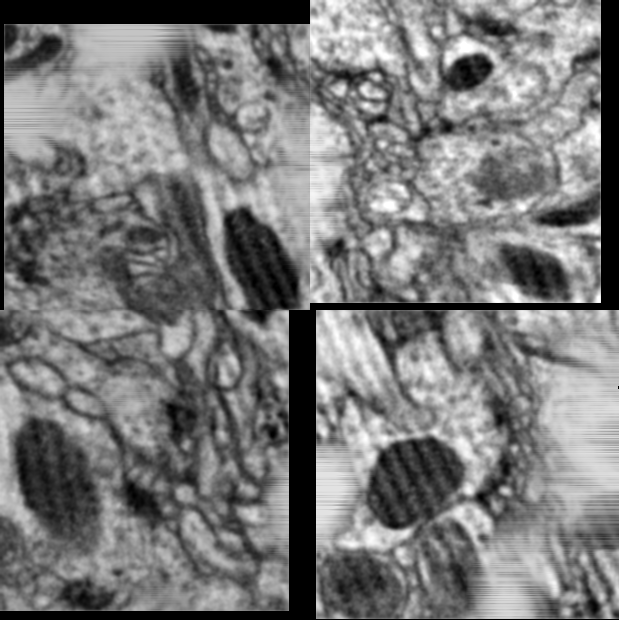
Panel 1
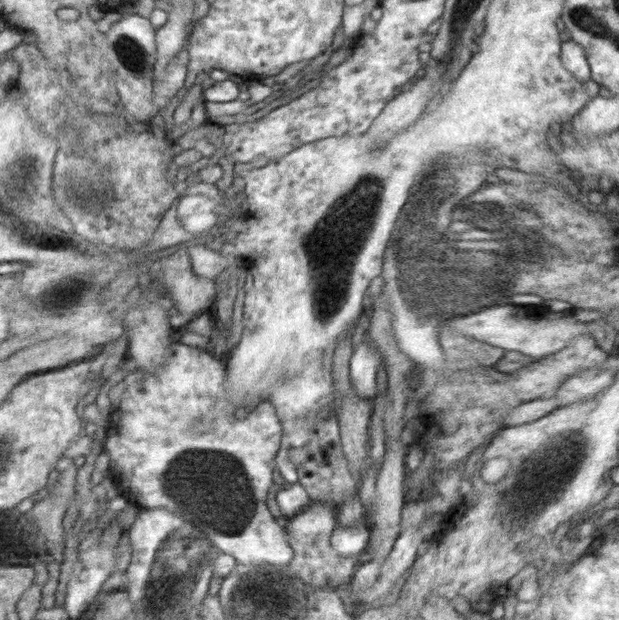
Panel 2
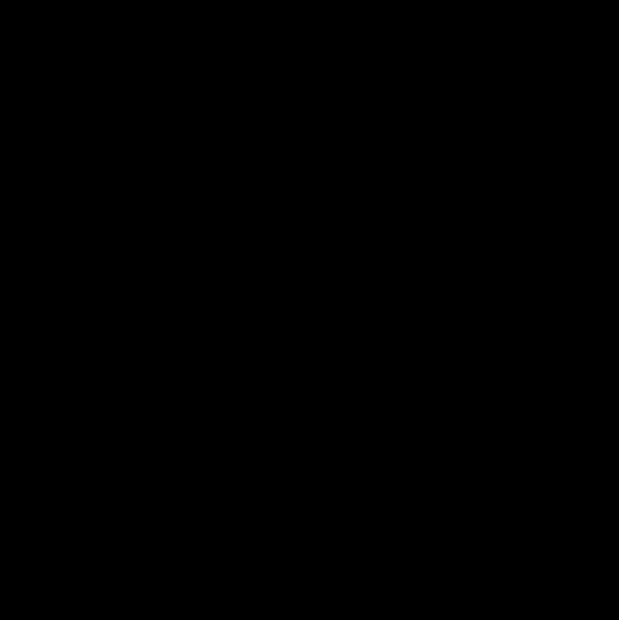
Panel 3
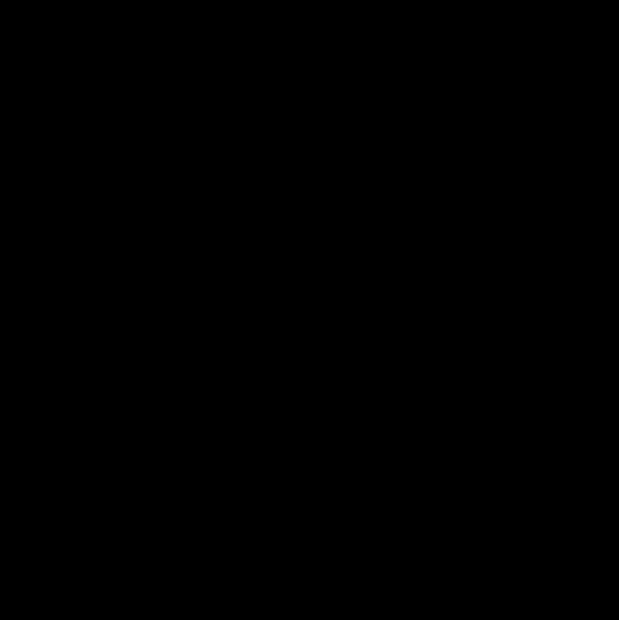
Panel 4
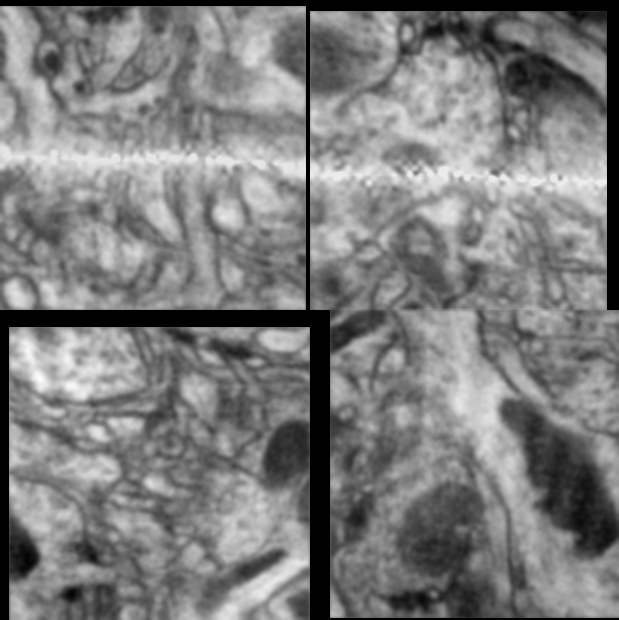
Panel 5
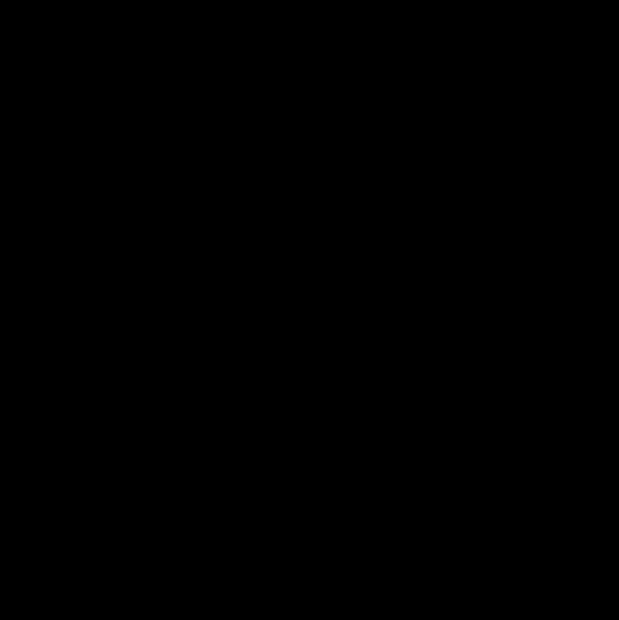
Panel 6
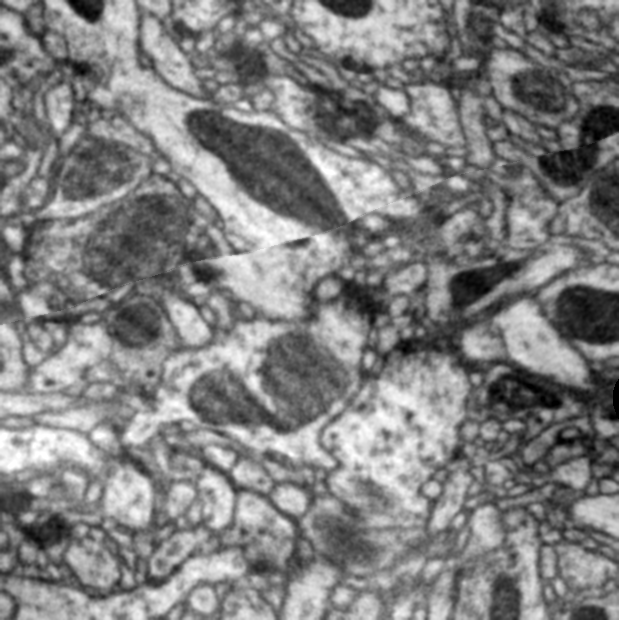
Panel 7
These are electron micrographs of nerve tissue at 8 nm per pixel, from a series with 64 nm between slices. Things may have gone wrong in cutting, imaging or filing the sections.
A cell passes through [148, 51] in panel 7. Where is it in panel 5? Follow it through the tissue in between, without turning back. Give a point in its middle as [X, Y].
[509, 360]

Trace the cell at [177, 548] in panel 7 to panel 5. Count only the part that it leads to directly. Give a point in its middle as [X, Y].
[173, 275]

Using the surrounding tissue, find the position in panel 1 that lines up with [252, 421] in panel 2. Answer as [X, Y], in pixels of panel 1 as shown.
[367, 412]

